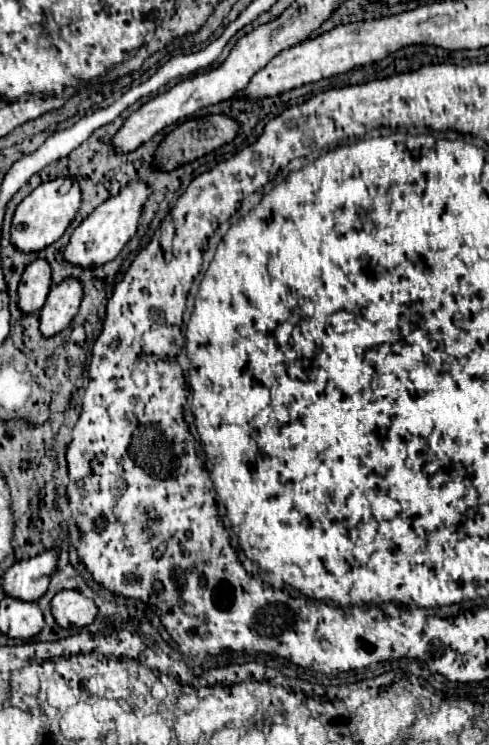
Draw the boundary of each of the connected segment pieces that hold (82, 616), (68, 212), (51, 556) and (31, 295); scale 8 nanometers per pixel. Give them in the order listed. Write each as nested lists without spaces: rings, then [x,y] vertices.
[[[62,590],[52,598],[52,614],[62,628],[84,628],[94,622],[98,606],[92,598],[78,590]]]
[[[54,178],[50,182],[40,184],[18,204],[14,212],[12,230],[10,230],[12,244],[18,246],[18,250],[22,252],[38,252],[50,246],[66,232],[66,228],[78,214],[80,202],[82,202],[82,190],[76,178]]]
[[[50,548],[34,558],[20,560],[8,568],[2,578],[4,592],[12,598],[36,602],[50,586],[50,578],[58,568],[60,548]]]
[[[36,258],[30,262],[22,274],[20,286],[18,286],[18,306],[24,314],[38,312],[50,292],[52,284],[52,270],[50,264],[44,258]]]

